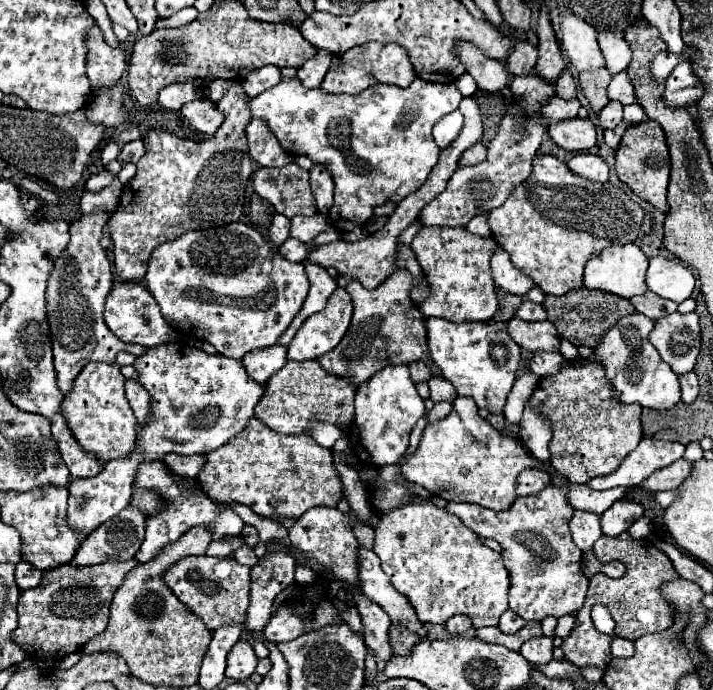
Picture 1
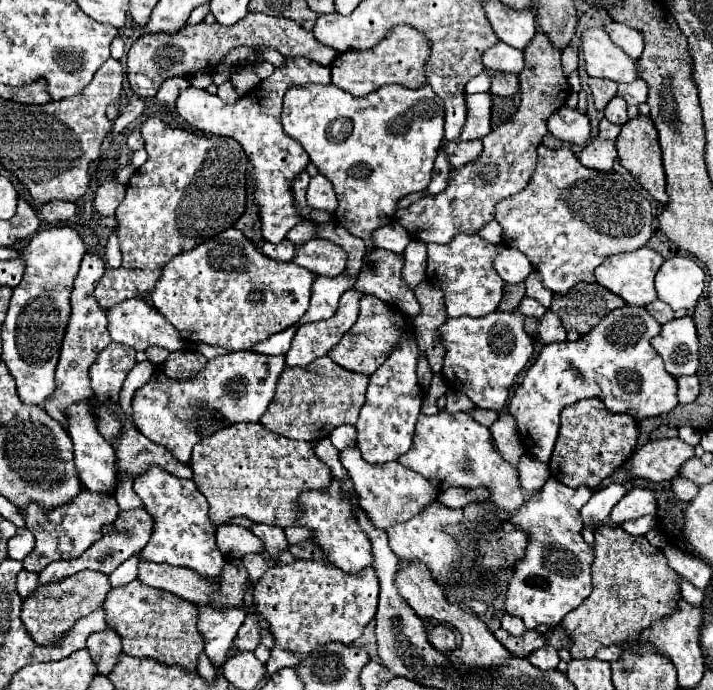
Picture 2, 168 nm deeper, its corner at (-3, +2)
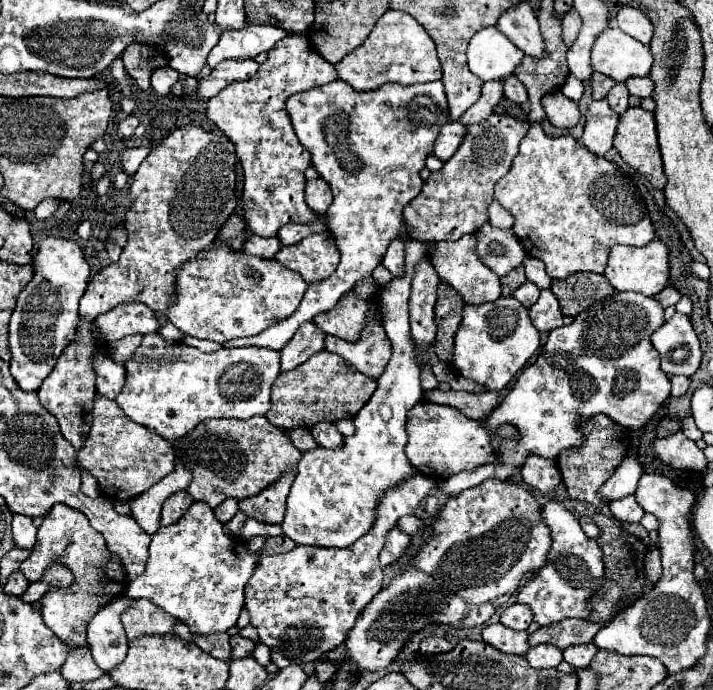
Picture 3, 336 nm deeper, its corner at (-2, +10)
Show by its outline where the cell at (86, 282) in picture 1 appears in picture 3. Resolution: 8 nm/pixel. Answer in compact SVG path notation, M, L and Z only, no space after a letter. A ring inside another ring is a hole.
M81 320L77 340L69 348L65 348L57 366L53 368L49 378L45 378L45 382L39 388L41 406L57 418L61 434L73 444L75 450L79 450L83 446L83 442L91 430L91 408L93 408L93 398L95 398L95 372L93 372L91 356L93 356L95 348L101 344L97 334L99 332L93 322Z

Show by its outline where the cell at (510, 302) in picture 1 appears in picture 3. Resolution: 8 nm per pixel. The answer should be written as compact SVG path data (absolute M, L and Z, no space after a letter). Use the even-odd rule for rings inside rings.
M517 266L513 272L509 272L505 278L501 278L501 292L503 292L503 296L513 294L525 280L527 278L525 278L525 272L523 272L523 266Z

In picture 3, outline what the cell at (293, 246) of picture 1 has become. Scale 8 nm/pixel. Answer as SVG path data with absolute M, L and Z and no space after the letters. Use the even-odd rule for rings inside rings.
M251 236L243 244L243 252L249 256L259 256L259 258L273 258L281 248L281 242L273 238L261 238L261 236Z

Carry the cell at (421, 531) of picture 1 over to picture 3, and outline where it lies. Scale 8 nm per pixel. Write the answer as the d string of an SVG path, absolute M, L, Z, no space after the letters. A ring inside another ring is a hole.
M403 516L403 518L397 522L397 526L399 526L403 532L407 532L409 536L415 536L415 534L419 534L419 530L421 530L421 520L415 518L415 516Z

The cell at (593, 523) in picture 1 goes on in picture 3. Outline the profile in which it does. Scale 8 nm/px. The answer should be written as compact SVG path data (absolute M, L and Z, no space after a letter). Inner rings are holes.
M629 450L629 454L623 458L623 462L615 470L615 474L601 488L601 496L609 498L609 500L617 500L621 496L633 494L641 474L643 474L643 466L641 466L637 454L633 450Z

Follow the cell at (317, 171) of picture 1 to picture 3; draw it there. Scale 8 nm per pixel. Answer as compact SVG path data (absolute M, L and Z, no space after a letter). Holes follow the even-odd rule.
M317 178L317 180L311 180L307 182L307 188L305 188L305 200L307 200L307 206L317 214L317 216L323 216L327 212L327 208L331 206L331 190L329 186L325 184L325 180Z

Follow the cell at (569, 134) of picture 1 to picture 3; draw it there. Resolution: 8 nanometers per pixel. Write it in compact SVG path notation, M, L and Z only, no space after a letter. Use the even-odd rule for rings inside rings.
M559 90L545 94L541 106L547 114L547 120L557 128L573 128L581 118L577 104L567 96L563 96Z

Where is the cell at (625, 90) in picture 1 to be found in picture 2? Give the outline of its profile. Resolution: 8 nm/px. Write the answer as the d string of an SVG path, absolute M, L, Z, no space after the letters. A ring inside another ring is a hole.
M636 78L634 82L628 82L628 84L618 84L618 94L620 98L624 98L628 104L632 106L638 106L646 100L646 94L648 94L648 86L644 80Z

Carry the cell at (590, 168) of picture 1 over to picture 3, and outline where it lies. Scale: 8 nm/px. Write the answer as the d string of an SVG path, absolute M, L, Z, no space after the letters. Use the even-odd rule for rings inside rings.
M597 100L589 104L585 114L585 126L581 144L589 148L597 156L605 156L607 150L613 148L613 136L619 122L619 116L609 108L607 100Z

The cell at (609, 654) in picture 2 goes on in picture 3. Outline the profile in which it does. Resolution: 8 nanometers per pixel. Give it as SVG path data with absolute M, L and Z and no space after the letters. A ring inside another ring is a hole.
M579 644L579 646L571 646L563 650L563 660L571 664L573 668L587 668L595 654L597 654L595 644Z

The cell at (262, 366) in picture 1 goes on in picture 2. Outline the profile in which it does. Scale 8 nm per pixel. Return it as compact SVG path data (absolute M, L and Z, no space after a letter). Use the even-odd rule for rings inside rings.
M252 350L228 352L224 356L212 358L198 378L186 382L170 382L162 374L162 368L156 366L150 382L138 388L132 398L134 424L146 438L156 444L164 444L174 452L178 460L188 462L194 444L200 442L194 422L196 406L206 406L214 410L220 420L226 420L226 424L258 422L260 416L266 412L270 400L274 398L276 382L284 368L284 356L266 356Z

